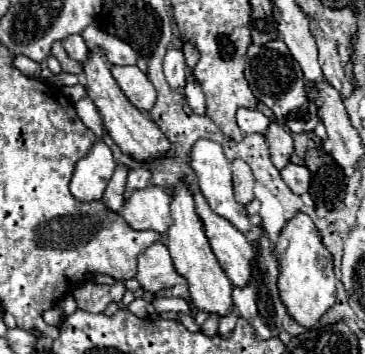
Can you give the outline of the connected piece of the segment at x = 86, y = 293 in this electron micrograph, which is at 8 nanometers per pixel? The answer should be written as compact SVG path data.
M83 281L79 287L73 289L73 297L77 301L77 307L89 313L103 313L103 309L115 301L119 303L123 299L125 287L121 283L113 285L97 285L93 281Z

